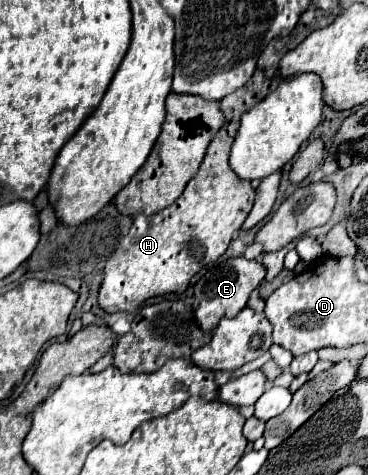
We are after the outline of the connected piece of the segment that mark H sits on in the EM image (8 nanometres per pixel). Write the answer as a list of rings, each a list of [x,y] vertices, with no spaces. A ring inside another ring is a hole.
[[[255,70],[245,86],[221,100],[225,124],[209,142],[205,158],[183,194],[163,212],[151,216],[137,214],[129,234],[107,260],[105,278],[99,288],[99,306],[105,312],[135,312],[149,298],[185,292],[191,278],[227,250],[233,232],[241,228],[255,200],[251,184],[229,168],[229,148],[239,130],[241,116],[271,94],[277,84],[279,78],[265,78],[263,70]]]

